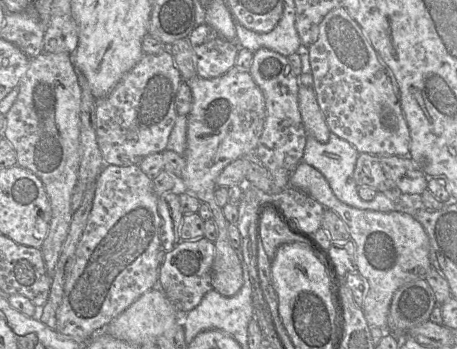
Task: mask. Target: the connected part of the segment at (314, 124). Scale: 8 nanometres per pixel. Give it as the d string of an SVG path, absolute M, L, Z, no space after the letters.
M301 85L298 90L298 102L307 136L312 136L320 143L326 143L331 131L318 105L313 87Z

